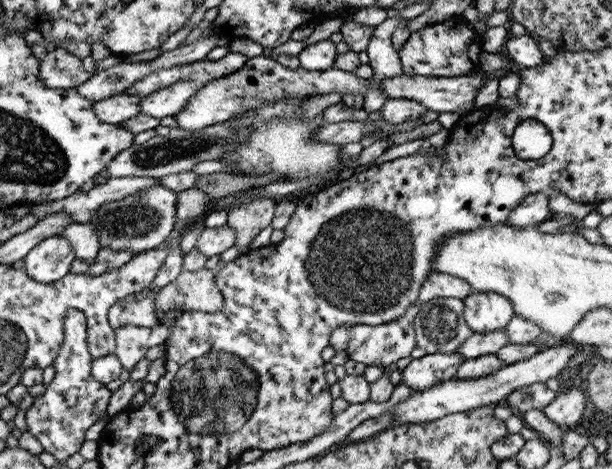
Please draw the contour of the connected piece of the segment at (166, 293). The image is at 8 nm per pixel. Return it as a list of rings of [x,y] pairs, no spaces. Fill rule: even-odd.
[[[208,269],[193,272],[181,271],[173,282],[160,288],[154,295],[154,311],[157,324],[172,327],[177,316],[189,311],[212,313],[222,309],[222,294],[215,284],[214,274]]]

